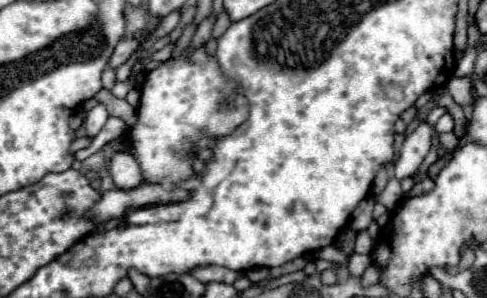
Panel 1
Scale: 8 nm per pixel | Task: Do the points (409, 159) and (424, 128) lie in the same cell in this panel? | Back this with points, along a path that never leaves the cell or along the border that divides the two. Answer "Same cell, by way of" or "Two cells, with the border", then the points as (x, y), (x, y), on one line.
Same cell, by way of (407, 151)

